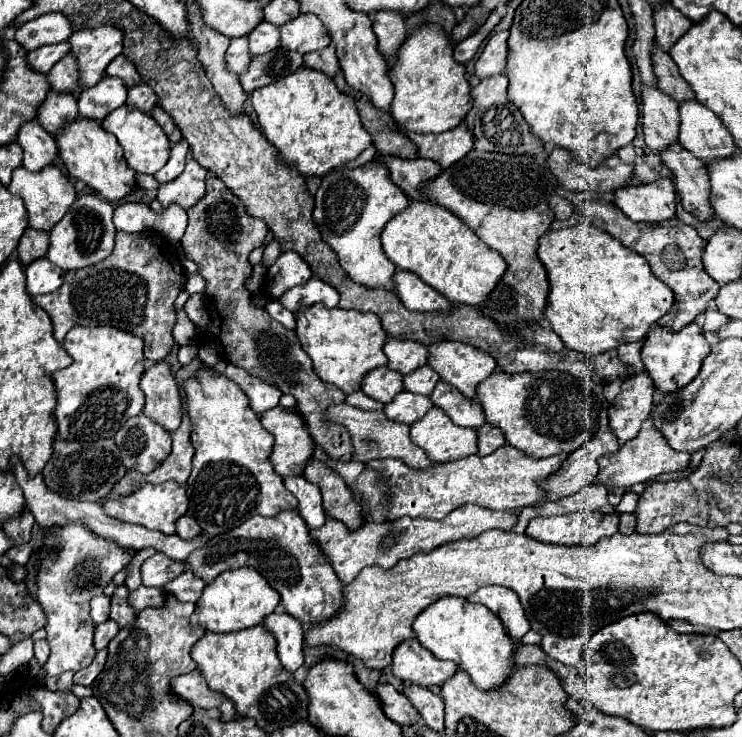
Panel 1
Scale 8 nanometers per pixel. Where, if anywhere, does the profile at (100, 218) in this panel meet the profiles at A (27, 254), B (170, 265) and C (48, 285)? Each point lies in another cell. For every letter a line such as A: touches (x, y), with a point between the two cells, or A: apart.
A: touches (48, 245)
B: touches (98, 261)
C: touches (54, 263)

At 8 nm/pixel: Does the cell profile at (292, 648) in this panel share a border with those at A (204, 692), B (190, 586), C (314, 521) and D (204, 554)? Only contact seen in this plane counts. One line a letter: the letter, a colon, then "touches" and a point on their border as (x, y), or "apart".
A: apart
B: apart
C: apart
D: touches (295, 618)

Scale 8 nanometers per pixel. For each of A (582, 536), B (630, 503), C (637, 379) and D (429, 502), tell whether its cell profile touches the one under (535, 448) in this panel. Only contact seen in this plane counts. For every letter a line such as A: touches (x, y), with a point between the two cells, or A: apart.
A: apart
B: apart
C: touches (608, 416)
D: touches (522, 451)

